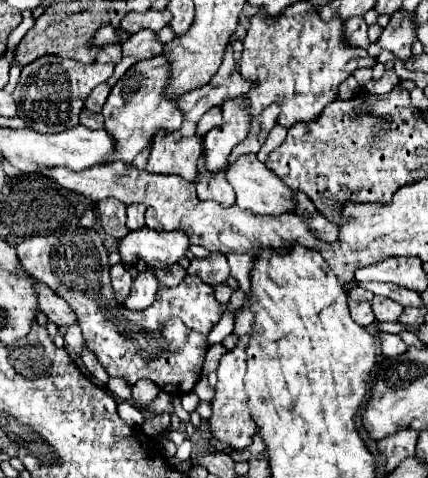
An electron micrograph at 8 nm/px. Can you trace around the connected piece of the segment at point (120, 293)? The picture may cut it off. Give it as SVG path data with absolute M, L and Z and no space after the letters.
M115 264L111 268L111 286L115 290L115 300L121 304L127 296L129 296L129 288L133 284L133 278L129 274L129 268L125 268L123 264Z

